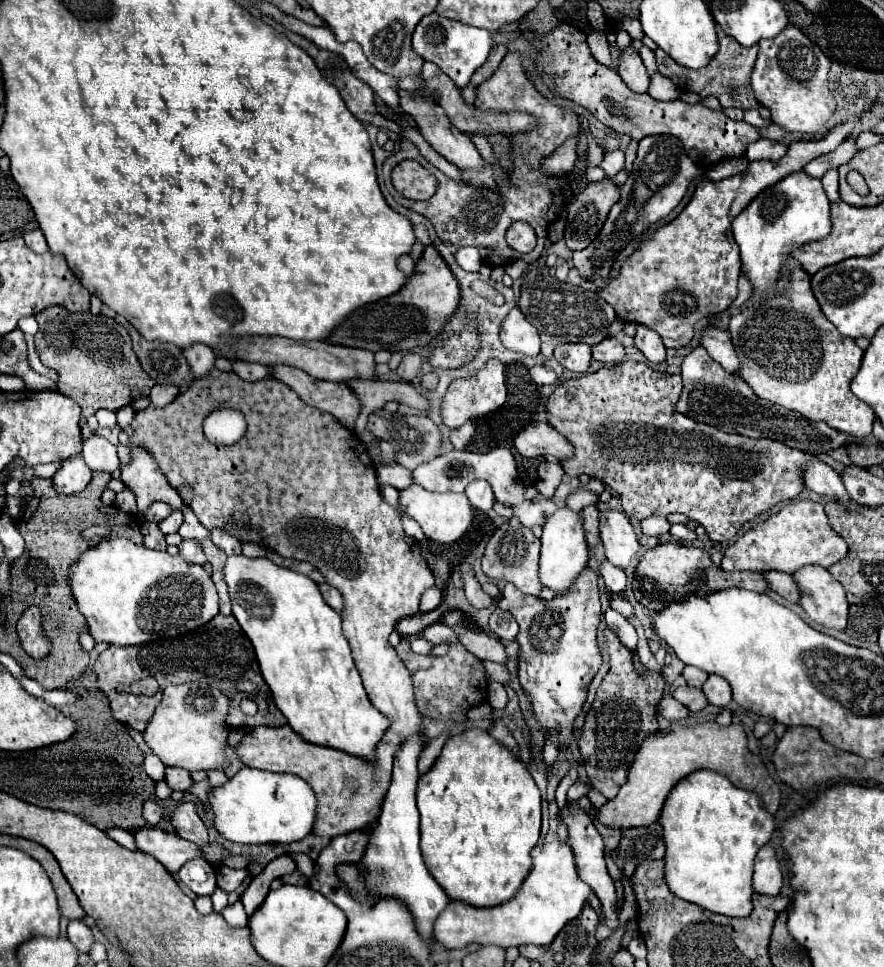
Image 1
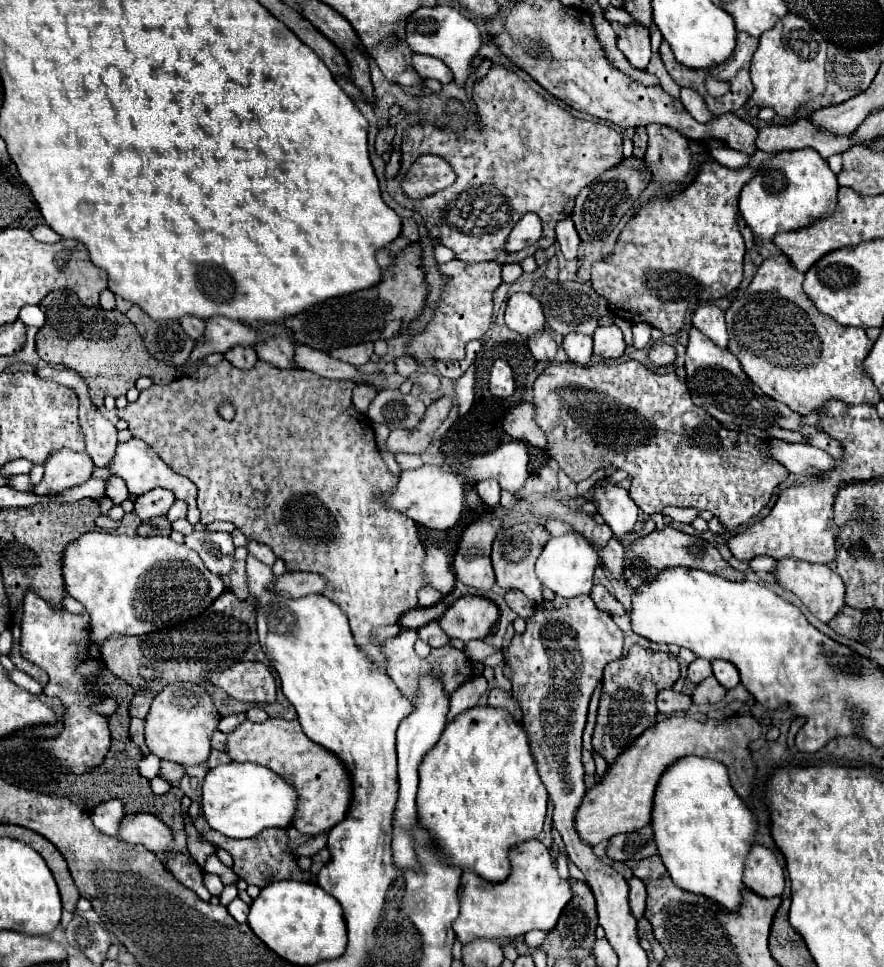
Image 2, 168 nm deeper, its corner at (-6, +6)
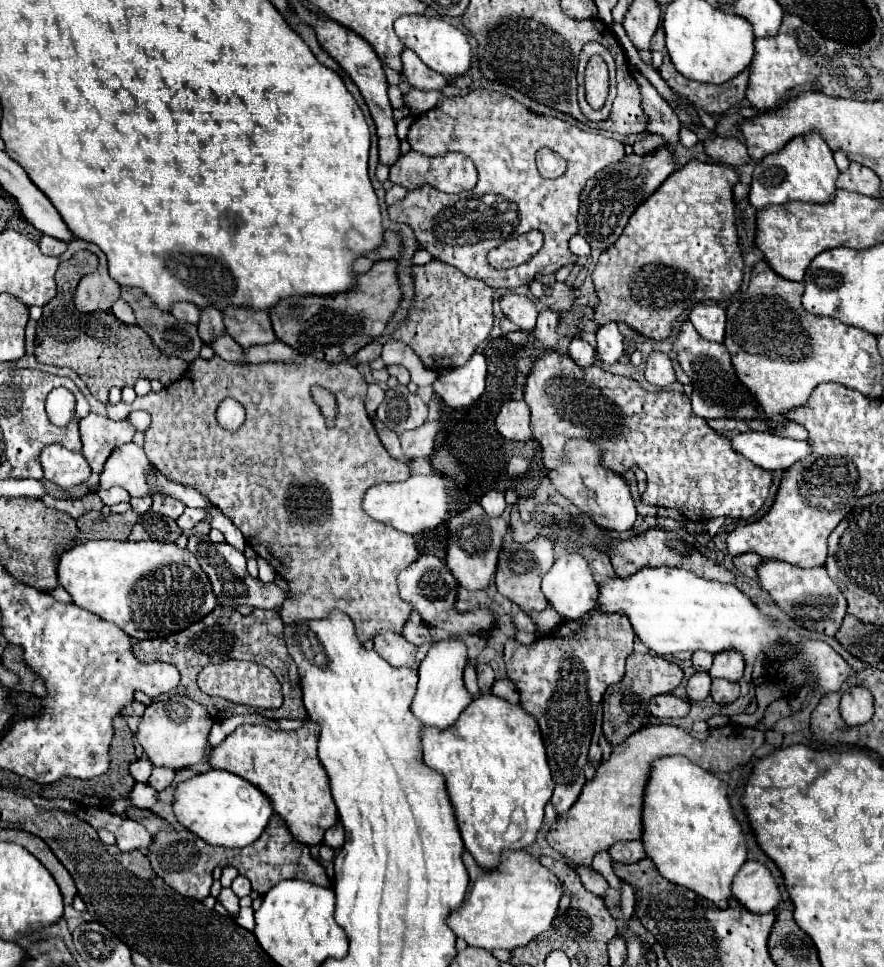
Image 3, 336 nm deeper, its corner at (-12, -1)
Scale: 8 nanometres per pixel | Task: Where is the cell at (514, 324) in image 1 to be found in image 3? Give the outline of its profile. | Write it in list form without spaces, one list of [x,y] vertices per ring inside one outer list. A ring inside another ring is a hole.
[[[504,294],[500,298],[500,308],[520,330],[532,330],[538,318],[538,310],[528,296],[522,294]]]

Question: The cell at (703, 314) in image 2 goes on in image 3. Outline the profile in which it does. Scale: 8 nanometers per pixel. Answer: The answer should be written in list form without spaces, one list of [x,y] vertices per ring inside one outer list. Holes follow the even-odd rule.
[[[698,304],[688,320],[700,332],[702,338],[712,342],[724,342],[724,324],[726,324],[726,310],[718,304]]]

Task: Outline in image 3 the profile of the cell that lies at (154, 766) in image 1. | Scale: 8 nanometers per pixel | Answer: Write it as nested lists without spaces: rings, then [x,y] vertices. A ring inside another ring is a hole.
[[[136,760],[130,764],[130,774],[134,776],[136,782],[148,782],[150,772],[152,772],[150,760]]]

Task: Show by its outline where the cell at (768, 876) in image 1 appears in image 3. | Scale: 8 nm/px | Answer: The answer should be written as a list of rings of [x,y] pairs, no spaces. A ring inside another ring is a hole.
[[[746,862],[734,876],[732,896],[754,914],[768,914],[780,902],[780,890],[766,866]]]

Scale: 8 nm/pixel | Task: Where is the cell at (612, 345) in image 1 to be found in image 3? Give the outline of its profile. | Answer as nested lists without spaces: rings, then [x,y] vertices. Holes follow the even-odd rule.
[[[608,322],[608,324],[602,324],[598,330],[596,330],[596,338],[598,338],[598,354],[602,358],[604,364],[614,364],[618,362],[618,358],[622,356],[624,352],[624,336],[620,334],[618,326],[614,322]]]

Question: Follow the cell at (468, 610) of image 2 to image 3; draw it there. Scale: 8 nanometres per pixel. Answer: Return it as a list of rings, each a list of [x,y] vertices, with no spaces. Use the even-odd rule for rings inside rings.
[[[422,556],[410,564],[410,568],[404,568],[398,574],[398,590],[402,600],[412,604],[412,610],[422,614],[428,622],[428,626],[436,626],[446,630],[448,634],[478,634],[484,630],[490,630],[494,624],[494,616],[486,608],[476,608],[470,614],[460,614],[454,610],[454,576],[446,568],[444,560],[436,556]]]

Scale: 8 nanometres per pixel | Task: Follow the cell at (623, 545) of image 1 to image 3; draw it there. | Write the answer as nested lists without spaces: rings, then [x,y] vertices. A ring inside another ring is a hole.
[[[568,440],[564,448],[562,464],[554,470],[548,470],[548,478],[554,484],[554,488],[568,498],[576,508],[580,508],[584,514],[588,514],[600,528],[624,532],[630,530],[636,522],[636,508],[630,494],[630,488],[626,480],[608,468],[600,464],[602,452],[600,444],[594,444],[592,440]]]

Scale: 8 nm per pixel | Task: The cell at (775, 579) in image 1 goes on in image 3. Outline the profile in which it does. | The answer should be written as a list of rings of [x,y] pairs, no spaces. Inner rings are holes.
[[[742,554],[742,556],[734,556],[732,562],[744,576],[756,578],[756,566],[762,562],[762,558],[758,554]]]

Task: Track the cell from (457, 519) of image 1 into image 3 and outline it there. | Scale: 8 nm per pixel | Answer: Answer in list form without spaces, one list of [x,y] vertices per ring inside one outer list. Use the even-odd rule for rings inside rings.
[[[430,474],[430,476],[410,476],[404,482],[382,482],[372,486],[364,498],[362,498],[362,508],[366,514],[386,526],[392,526],[400,532],[406,534],[416,534],[424,530],[432,530],[440,524],[444,524],[450,516],[448,510],[448,496],[446,496],[446,486],[440,476]]]

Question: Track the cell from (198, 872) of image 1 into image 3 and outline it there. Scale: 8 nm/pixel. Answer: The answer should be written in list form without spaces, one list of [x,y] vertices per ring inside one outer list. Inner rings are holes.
[[[222,888],[220,896],[218,896],[218,902],[228,910],[228,914],[230,914],[230,916],[236,916],[236,914],[238,914],[238,910],[240,910],[240,906],[238,906],[240,898],[238,898],[230,888]]]

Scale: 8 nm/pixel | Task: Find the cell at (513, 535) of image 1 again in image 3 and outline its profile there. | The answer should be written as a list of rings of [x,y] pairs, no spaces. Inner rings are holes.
[[[536,538],[526,544],[510,544],[500,552],[498,560],[498,572],[496,572],[496,586],[502,596],[512,600],[520,606],[524,612],[542,612],[548,602],[540,592],[540,580],[542,576],[552,568],[554,564],[554,544],[548,538]]]

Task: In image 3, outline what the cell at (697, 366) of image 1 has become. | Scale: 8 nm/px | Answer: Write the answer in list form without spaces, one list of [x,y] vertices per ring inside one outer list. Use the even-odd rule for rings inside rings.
[[[686,320],[680,326],[678,338],[674,340],[674,352],[676,352],[676,360],[682,366],[682,370],[690,376],[694,392],[692,392],[692,410],[700,416],[700,418],[738,418],[738,420],[752,420],[758,416],[758,402],[756,398],[738,382],[732,362],[730,362],[730,354],[726,350],[724,344],[718,342],[708,342],[704,340],[694,326]]]

